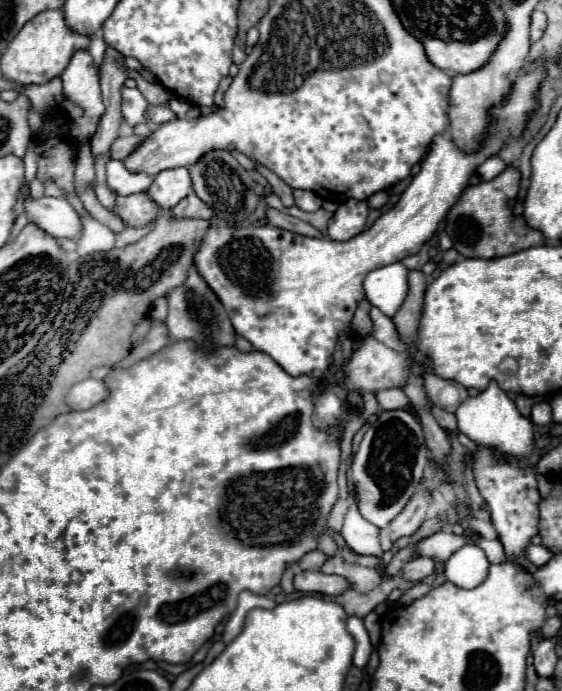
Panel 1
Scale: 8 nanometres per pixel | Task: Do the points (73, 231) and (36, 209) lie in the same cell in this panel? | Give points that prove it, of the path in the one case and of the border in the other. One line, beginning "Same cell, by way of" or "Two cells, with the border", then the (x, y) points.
Same cell, by way of (55, 223)

